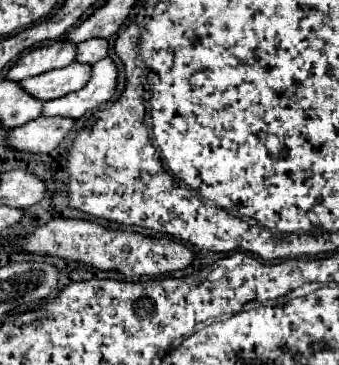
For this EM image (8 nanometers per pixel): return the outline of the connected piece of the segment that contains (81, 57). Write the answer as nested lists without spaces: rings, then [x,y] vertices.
[[[90,39],[90,41],[82,41],[78,45],[78,53],[74,57],[76,63],[86,63],[86,65],[94,65],[96,61],[100,61],[102,57],[108,55],[108,41],[106,39]]]

